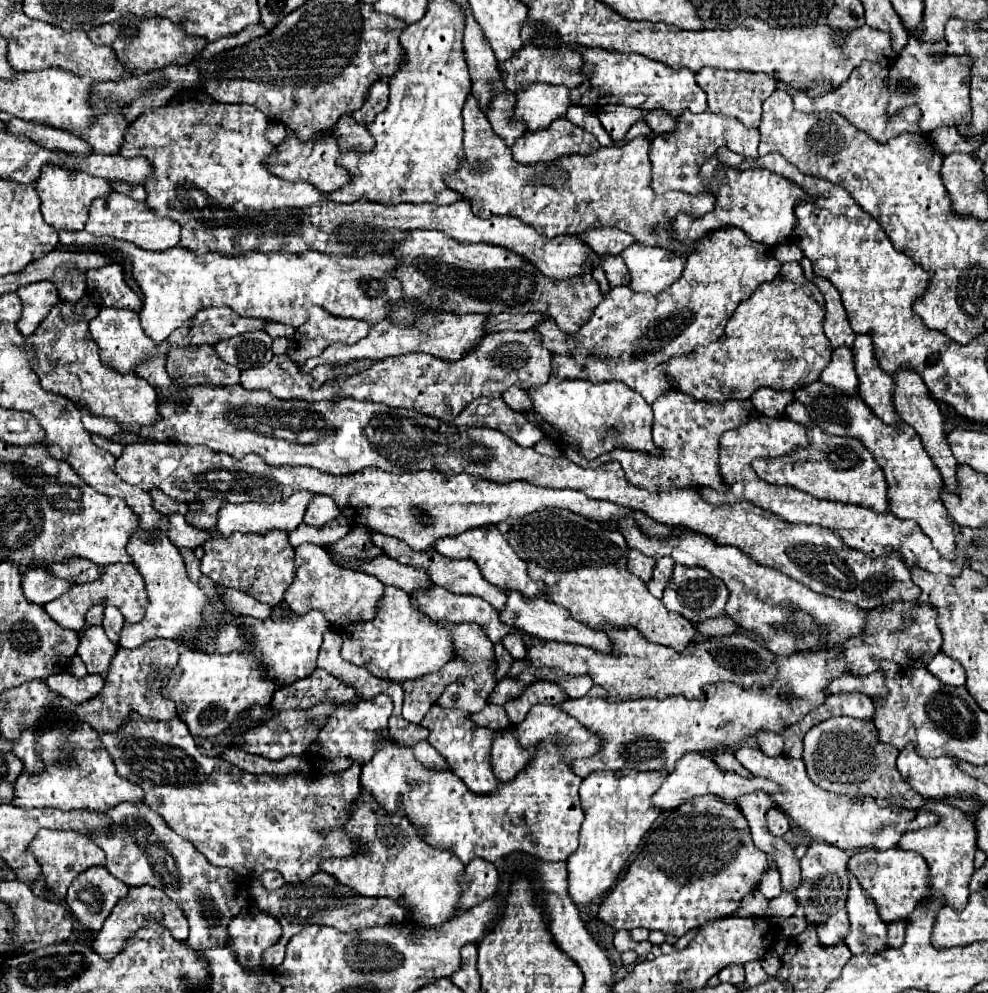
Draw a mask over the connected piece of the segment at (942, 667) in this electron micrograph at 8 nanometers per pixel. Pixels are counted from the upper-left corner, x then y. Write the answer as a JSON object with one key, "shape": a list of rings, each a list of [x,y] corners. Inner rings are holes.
{"shape":[[[938,654],[936,658],[932,658],[932,662],[926,666],[940,682],[944,682],[944,684],[948,684],[948,686],[964,686],[966,684],[966,672],[964,672],[964,668],[956,662],[956,660],[952,660],[952,658],[948,658],[946,654]]]}

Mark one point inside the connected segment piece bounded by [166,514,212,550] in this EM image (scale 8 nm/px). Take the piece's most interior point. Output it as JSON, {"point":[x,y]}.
{"point":[183,535]}

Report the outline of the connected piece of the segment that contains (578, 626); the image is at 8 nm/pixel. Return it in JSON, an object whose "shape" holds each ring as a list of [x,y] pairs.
{"shape":[[[504,590],[504,594],[506,594],[508,602],[506,602],[504,610],[498,612],[500,614],[500,622],[516,626],[516,628],[528,632],[530,636],[538,636],[542,640],[582,644],[582,646],[588,646],[588,648],[594,648],[594,650],[600,650],[600,652],[610,652],[612,650],[612,640],[606,636],[606,632],[588,628],[586,624],[574,620],[572,614],[566,608],[556,606],[556,604],[544,600],[544,598],[532,598],[532,600],[528,600],[520,592],[508,592],[508,590]]]}

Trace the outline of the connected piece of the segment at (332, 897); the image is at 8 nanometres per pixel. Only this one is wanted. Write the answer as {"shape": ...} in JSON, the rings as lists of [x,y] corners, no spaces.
{"shape":[[[318,872],[312,878],[308,878],[306,882],[284,884],[284,888],[276,890],[276,892],[266,890],[260,884],[260,880],[254,880],[250,894],[252,894],[256,906],[260,910],[276,916],[282,926],[282,936],[280,936],[278,944],[268,948],[262,956],[262,964],[270,972],[274,972],[284,962],[284,948],[286,948],[288,940],[310,924],[322,924],[322,926],[332,926],[340,932],[350,932],[350,930],[360,930],[360,928],[370,928],[370,926],[390,926],[390,924],[404,926],[412,918],[412,912],[408,908],[404,908],[388,898],[366,898],[366,896],[354,894],[348,886],[342,886],[326,872]]]}

